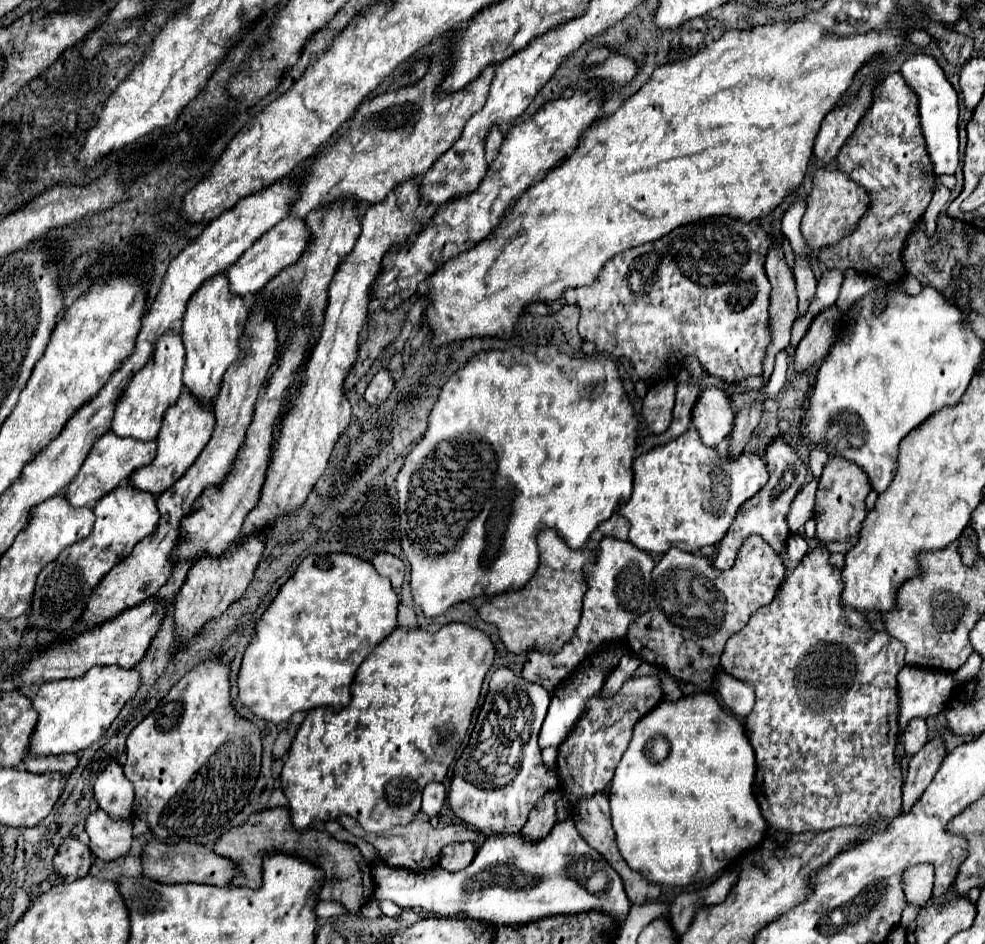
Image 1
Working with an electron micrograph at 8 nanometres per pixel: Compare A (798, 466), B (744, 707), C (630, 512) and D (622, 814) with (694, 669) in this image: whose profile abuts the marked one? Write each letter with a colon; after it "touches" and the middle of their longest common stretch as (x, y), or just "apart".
A: touches (741, 546)
B: touches (715, 678)
C: touches (681, 549)
D: touches (703, 690)

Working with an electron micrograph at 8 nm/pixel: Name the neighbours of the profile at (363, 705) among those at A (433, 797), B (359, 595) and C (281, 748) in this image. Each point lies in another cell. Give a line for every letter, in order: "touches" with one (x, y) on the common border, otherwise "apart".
A: touches (424, 788)
B: touches (354, 677)
C: touches (290, 744)

